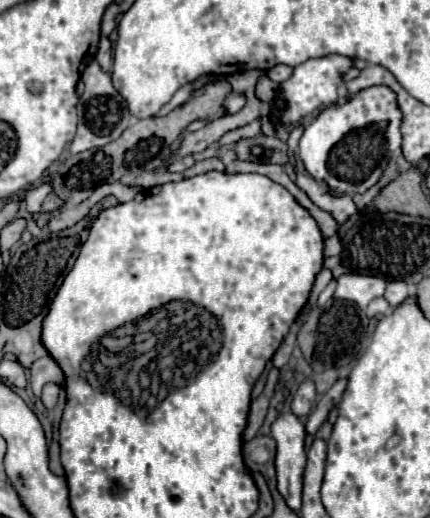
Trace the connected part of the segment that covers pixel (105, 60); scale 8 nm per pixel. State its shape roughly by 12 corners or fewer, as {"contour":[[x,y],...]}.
{"contour":[[101,37],[95,57],[103,71],[111,71],[111,41]]}

